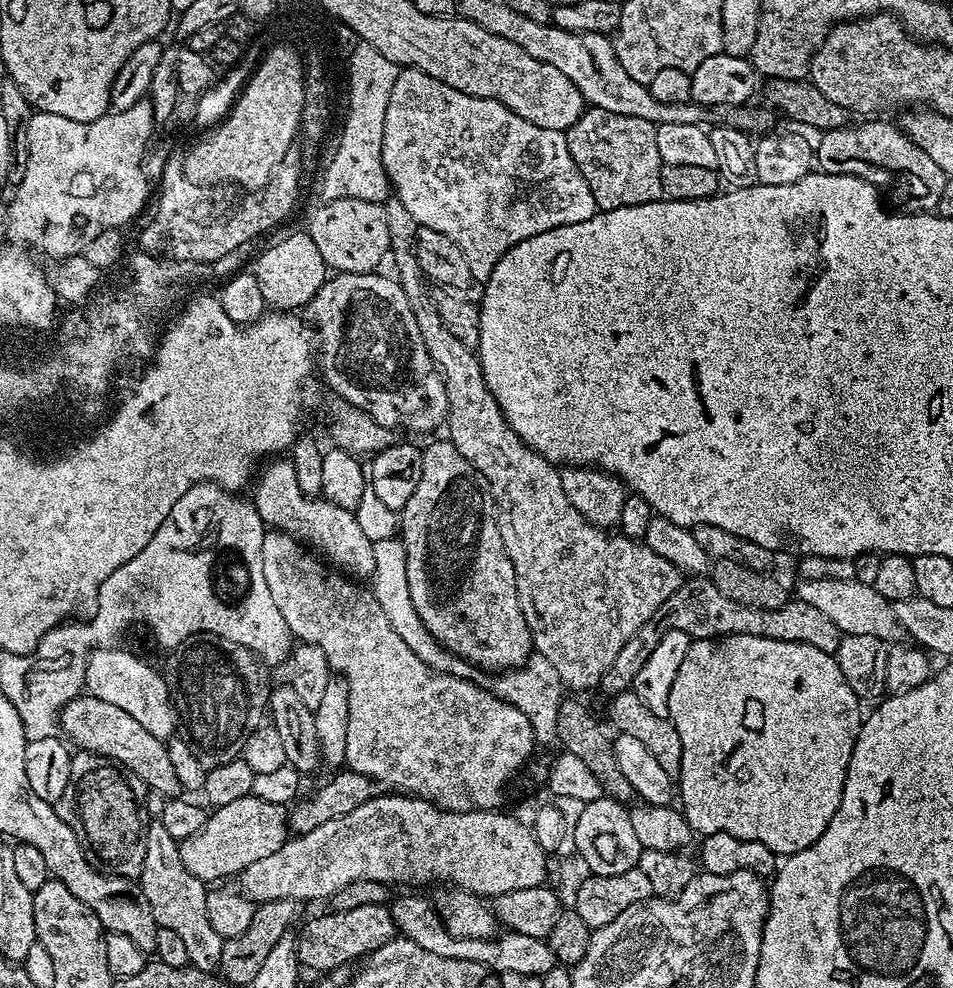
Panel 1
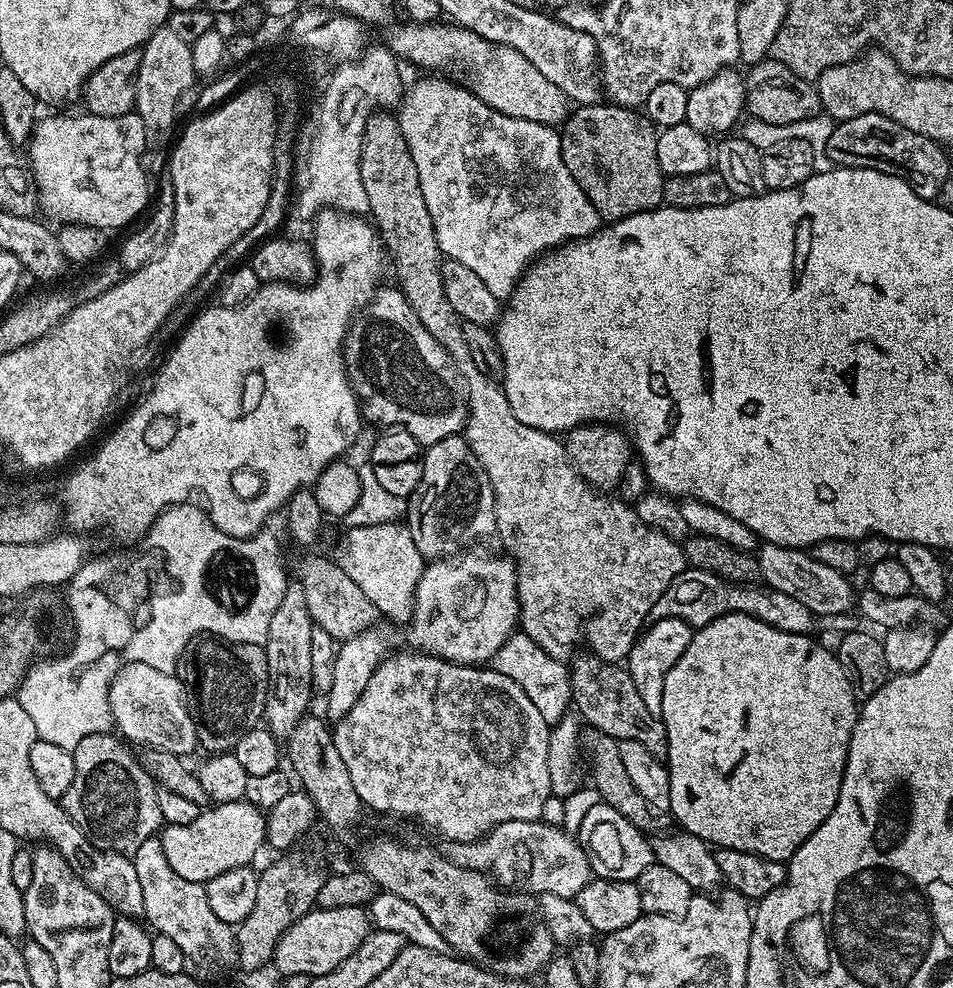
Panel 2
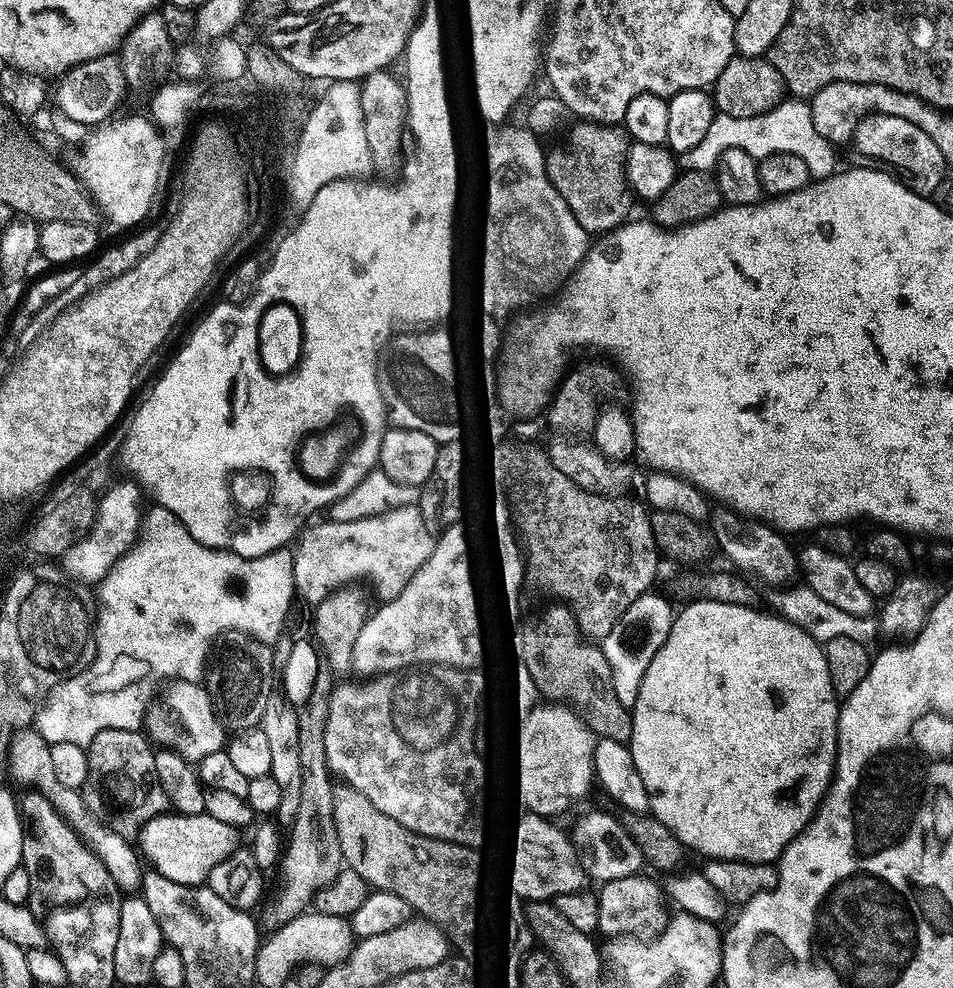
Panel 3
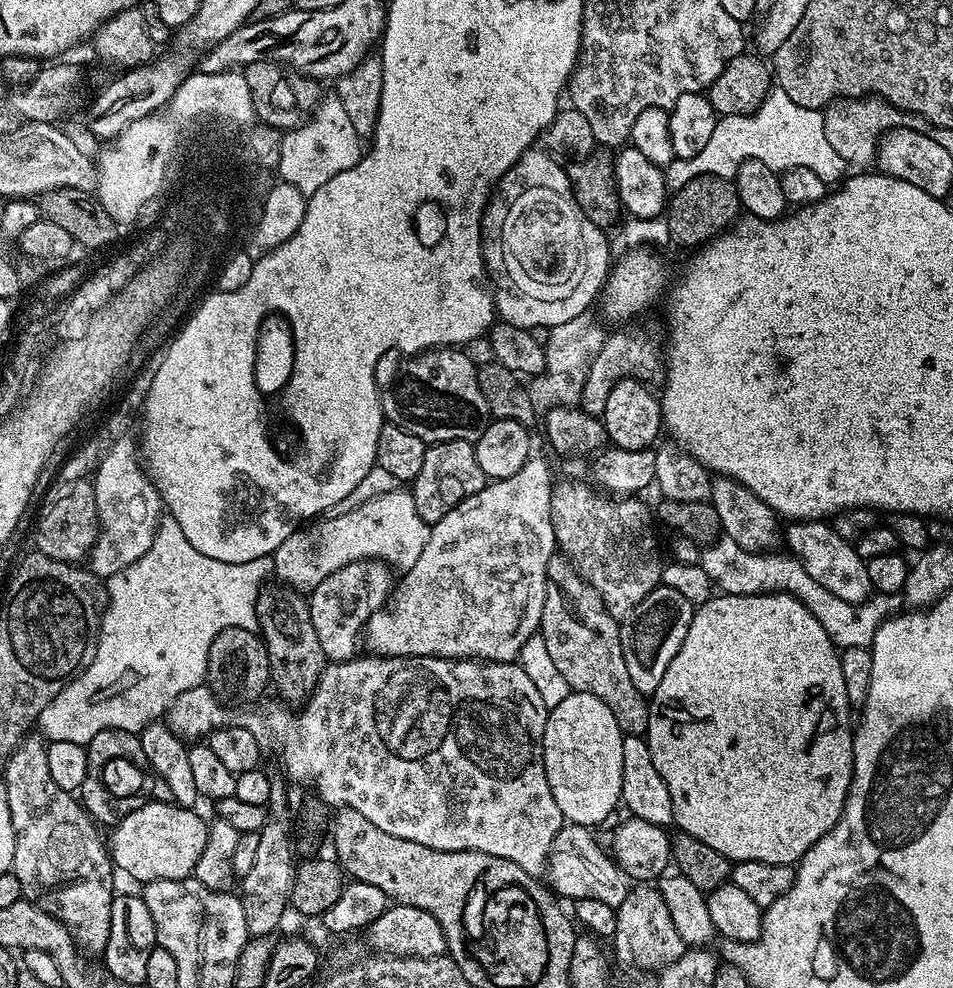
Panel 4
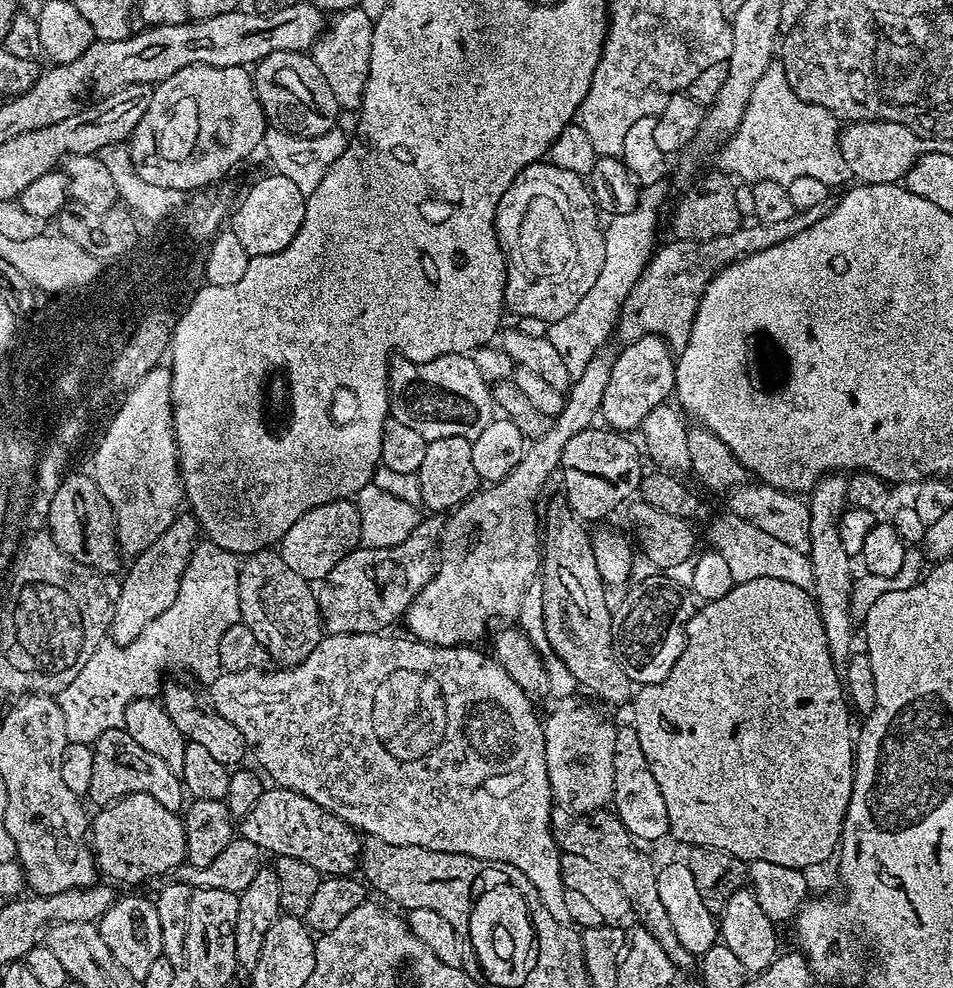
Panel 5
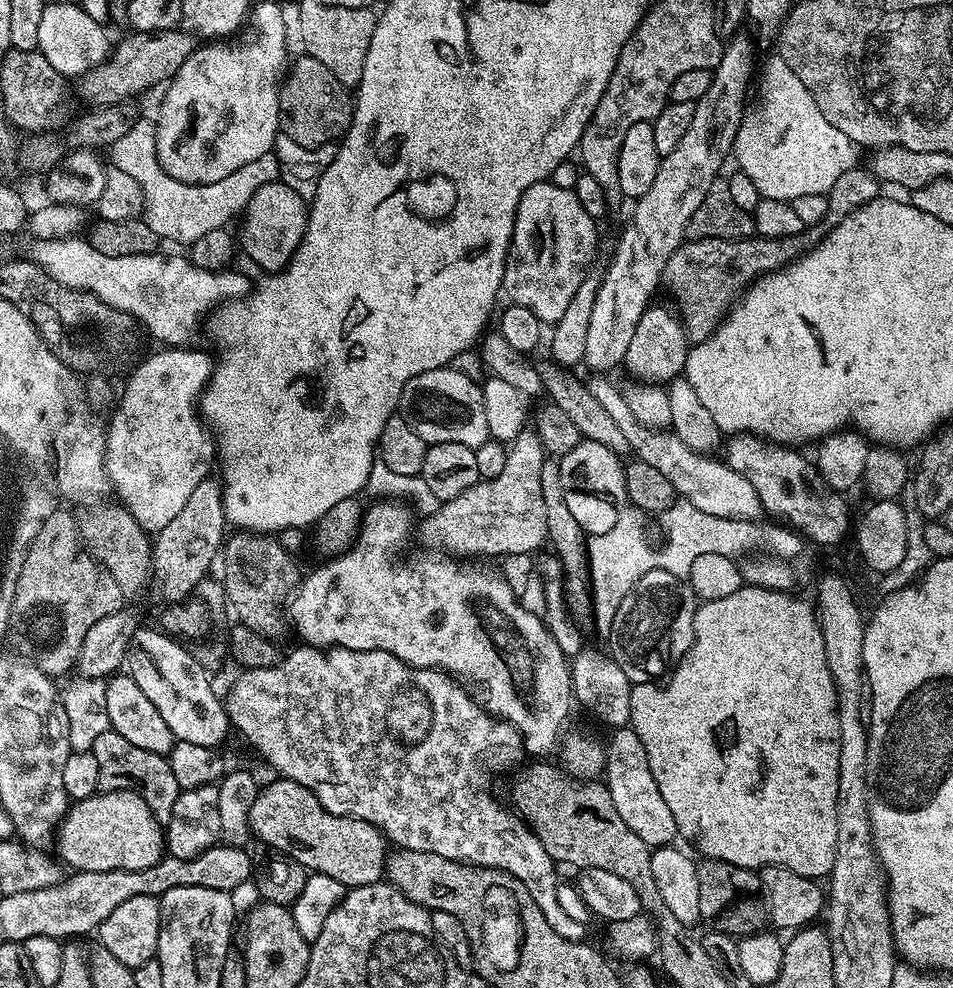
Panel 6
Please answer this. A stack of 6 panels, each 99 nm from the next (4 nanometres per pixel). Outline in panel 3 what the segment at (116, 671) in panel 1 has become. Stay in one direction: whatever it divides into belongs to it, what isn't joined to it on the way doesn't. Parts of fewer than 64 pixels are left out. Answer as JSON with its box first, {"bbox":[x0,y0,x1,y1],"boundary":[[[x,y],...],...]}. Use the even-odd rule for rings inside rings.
{"bbox":[142,680,222,762],"boundary":[[[173,680],[167,687],[168,689],[152,705],[147,705],[142,721],[143,727],[148,727],[147,739],[153,745],[160,744],[156,746],[161,749],[177,752],[183,760],[189,762],[198,762],[206,758],[206,754],[221,751],[222,720],[214,707],[213,697],[208,697],[209,689],[185,680]]]}

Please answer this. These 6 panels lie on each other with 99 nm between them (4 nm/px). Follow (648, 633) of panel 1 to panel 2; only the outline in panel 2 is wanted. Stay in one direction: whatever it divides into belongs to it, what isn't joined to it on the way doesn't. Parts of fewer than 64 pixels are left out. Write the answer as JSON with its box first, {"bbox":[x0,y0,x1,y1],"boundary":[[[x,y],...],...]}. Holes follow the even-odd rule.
{"bbox":[651,567,818,636],"boundary":[[[685,567],[684,572],[666,586],[666,594],[662,594],[662,598],[654,602],[651,619],[678,618],[695,630],[726,614],[746,614],[750,618],[758,618],[758,622],[766,622],[766,626],[774,626],[774,630],[803,636],[815,633],[818,623],[816,613],[798,602],[798,598],[790,598],[790,594],[782,594],[767,586],[732,584],[714,574],[706,574],[706,570],[689,567]]]}

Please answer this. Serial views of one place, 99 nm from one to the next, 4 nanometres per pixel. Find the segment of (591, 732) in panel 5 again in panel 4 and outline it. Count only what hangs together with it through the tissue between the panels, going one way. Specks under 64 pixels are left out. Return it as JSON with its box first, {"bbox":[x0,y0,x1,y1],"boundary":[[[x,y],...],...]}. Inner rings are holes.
{"bbox":[543,691,625,828],"boundary":[[[571,691],[557,706],[549,709],[543,730],[543,758],[547,782],[554,802],[567,823],[578,828],[596,826],[608,819],[622,800],[622,761],[625,733],[612,710],[594,694]]]}

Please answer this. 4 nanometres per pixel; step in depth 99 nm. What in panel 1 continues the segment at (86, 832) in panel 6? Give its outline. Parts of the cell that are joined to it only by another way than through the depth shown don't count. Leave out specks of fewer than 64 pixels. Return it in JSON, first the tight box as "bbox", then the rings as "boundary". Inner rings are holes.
{"bbox":[179,795,289,882],"boundary":[[[253,795],[237,798],[235,802],[215,809],[198,834],[179,841],[182,866],[186,866],[194,878],[220,882],[223,876],[233,877],[246,870],[250,862],[270,858],[270,854],[274,854],[289,836],[289,809],[285,805],[262,802],[262,798]]]}

